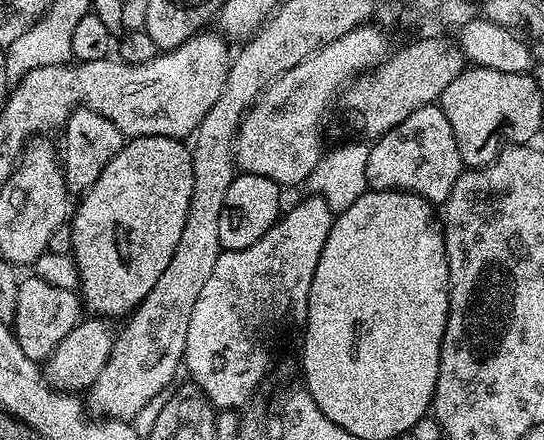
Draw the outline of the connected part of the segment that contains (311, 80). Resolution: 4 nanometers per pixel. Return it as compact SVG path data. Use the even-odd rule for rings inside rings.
M376 24L360 25L272 81L241 118L235 138L236 168L241 173L263 175L282 187L308 182L323 156L321 120L333 96L337 92L338 96L354 75L372 70L385 60L391 44L383 34Z

